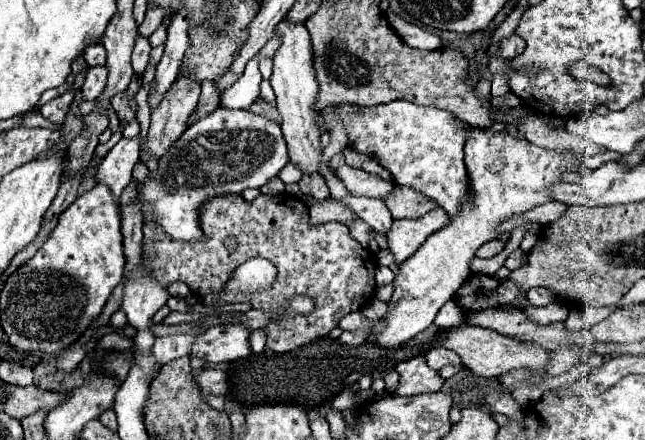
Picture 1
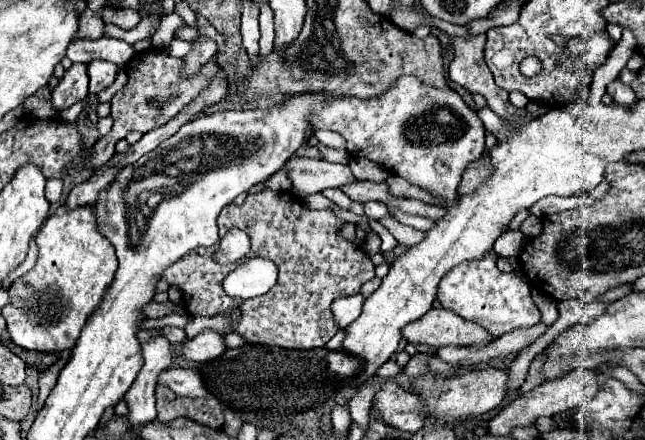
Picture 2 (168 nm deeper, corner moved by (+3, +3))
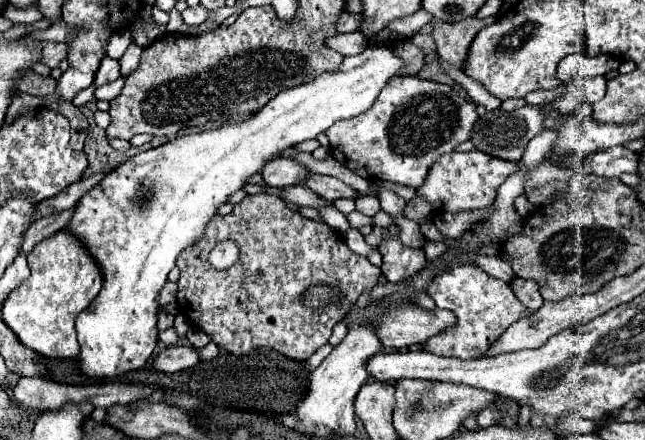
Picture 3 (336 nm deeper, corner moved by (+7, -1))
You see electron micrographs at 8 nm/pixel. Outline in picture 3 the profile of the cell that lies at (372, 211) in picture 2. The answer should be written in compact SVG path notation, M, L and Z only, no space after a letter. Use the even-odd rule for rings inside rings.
M360 195L356 199L356 211L368 215L368 217L374 217L378 211L380 211L380 201L378 197L374 195Z

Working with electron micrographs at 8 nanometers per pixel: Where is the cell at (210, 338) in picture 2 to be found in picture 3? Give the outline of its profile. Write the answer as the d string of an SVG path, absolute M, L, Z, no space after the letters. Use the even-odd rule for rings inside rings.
M166 347L164 351L160 351L152 363L152 367L156 371L164 371L164 373L176 373L176 371L184 371L188 367L194 367L198 363L198 351L192 347Z

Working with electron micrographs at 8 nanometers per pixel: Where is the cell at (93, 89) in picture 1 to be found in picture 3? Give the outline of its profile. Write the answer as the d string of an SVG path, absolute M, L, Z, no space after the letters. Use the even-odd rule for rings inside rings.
M104 57L102 63L100 63L100 69L96 73L96 79L94 79L94 85L100 87L104 83L110 83L110 81L116 81L120 77L120 63L116 59L110 59L110 57Z

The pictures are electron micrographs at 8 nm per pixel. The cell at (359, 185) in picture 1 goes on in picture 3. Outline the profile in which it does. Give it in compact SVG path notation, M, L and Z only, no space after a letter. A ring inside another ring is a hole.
M272 159L262 167L260 175L266 185L290 187L300 185L310 175L310 171L292 159Z

